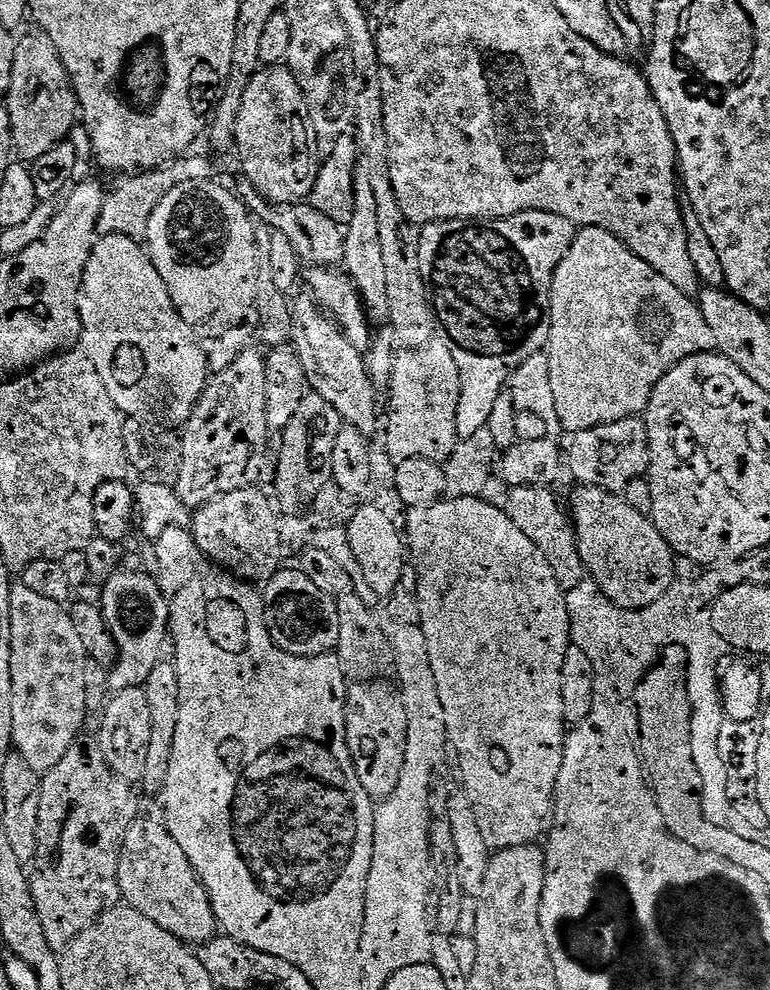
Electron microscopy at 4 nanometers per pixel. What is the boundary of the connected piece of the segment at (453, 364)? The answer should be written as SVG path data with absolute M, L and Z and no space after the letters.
M441 340L404 352L397 358L396 365L391 365L388 400L386 396L388 437L384 448L392 462L404 459L445 462L455 454L460 371L455 351Z

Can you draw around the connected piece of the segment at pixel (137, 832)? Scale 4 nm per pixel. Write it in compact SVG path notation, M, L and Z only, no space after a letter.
M137 818L124 839L118 882L121 897L127 907L137 908L162 930L174 934L189 946L198 946L217 935L218 923L211 898L182 846L168 833L167 827L156 820Z

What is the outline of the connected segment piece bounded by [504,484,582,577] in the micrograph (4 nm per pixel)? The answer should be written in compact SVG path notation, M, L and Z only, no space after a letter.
M551 485L513 486L509 489L506 502L504 501L504 509L515 525L538 546L540 553L547 558L556 573L579 577L582 562L577 548L575 525L553 491L555 489Z

